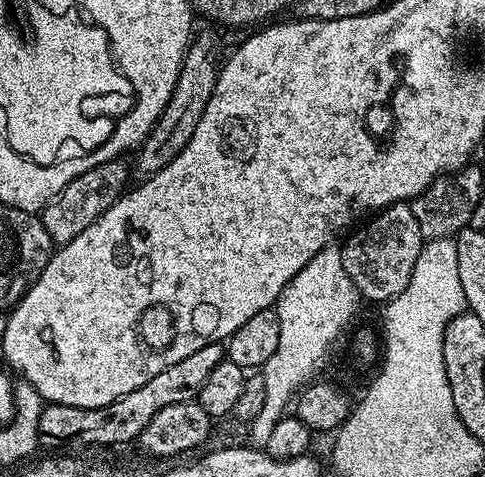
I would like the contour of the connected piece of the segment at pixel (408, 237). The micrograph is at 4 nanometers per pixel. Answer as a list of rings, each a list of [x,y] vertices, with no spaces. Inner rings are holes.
[[[409,202],[383,207],[350,234],[345,236],[346,244],[342,243],[340,247],[344,273],[351,279],[363,300],[371,299],[379,305],[389,303],[408,285],[412,269],[416,269],[416,257],[420,257],[424,242],[420,222],[412,213]]]

